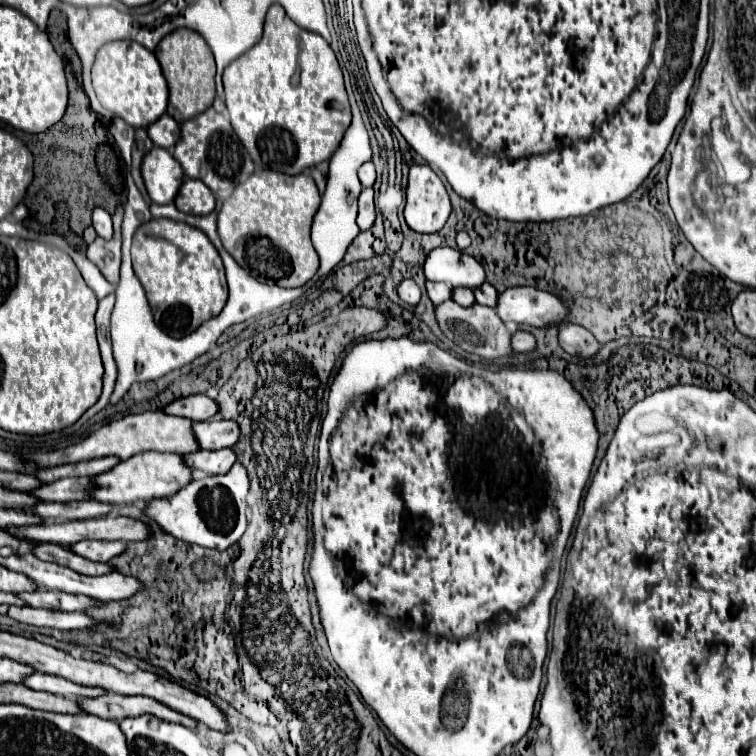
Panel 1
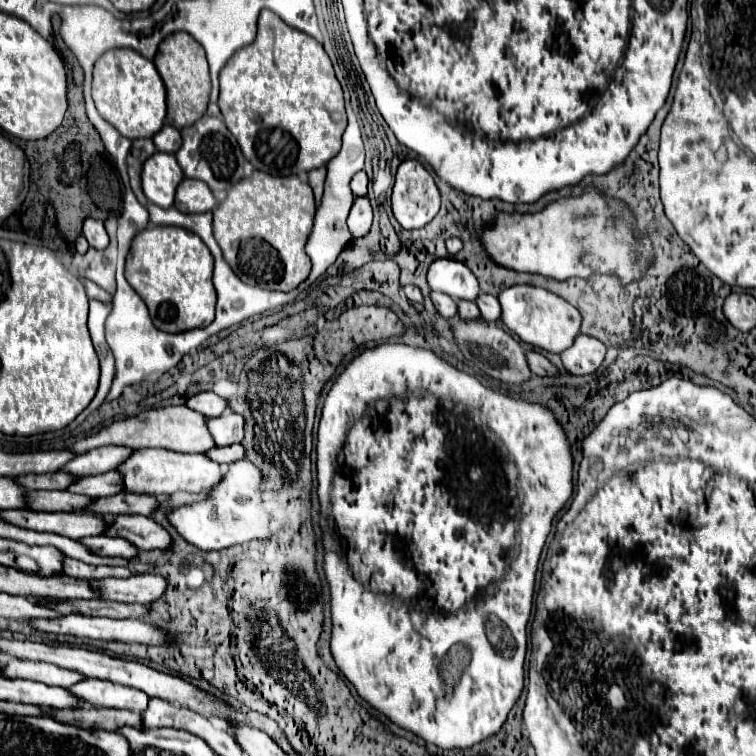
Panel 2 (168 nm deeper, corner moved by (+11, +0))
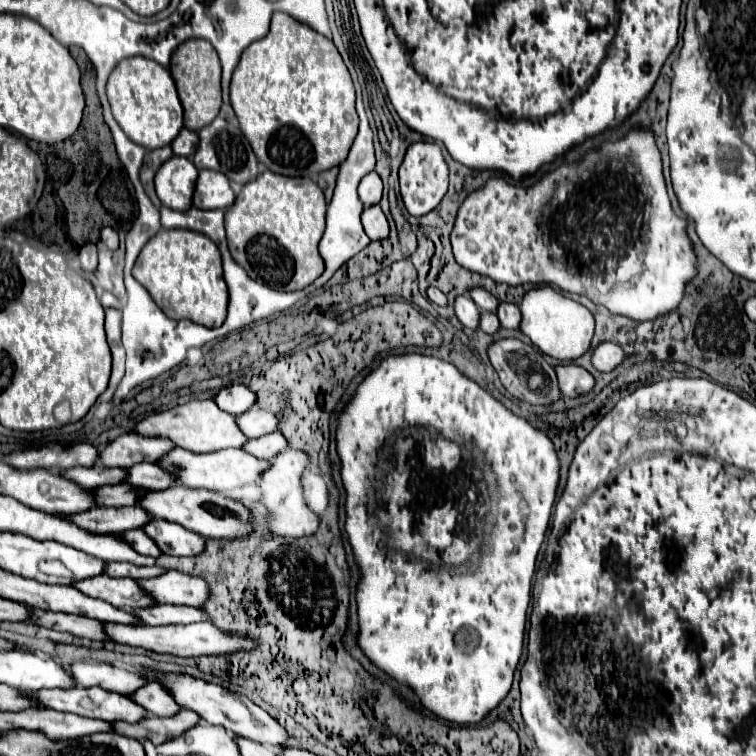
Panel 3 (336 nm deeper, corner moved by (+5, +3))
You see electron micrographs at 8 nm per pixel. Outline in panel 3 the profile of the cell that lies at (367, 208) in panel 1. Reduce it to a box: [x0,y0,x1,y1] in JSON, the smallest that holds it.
[361,204,389,240]

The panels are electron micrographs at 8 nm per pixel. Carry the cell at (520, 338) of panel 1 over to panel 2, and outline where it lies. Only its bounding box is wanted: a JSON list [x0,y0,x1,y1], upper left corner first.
[527,351,559,377]

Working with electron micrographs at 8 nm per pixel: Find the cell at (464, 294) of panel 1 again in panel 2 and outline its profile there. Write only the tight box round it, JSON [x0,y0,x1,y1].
[457,301,481,321]

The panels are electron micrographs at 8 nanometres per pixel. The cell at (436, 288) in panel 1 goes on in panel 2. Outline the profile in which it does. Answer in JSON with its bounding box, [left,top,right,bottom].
[431,293,457,319]

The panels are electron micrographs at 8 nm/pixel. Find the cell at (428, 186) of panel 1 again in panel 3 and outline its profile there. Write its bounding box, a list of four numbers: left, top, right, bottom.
[399,142,449,216]

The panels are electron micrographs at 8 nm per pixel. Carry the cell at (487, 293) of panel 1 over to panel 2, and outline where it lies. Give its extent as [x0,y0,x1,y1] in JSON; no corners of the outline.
[477,295,501,321]

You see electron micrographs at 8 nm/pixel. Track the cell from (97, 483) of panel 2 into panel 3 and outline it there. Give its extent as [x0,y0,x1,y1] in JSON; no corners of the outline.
[123,462,175,490]

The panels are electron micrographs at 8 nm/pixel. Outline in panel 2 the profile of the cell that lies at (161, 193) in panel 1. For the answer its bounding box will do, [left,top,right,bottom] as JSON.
[141,151,185,209]

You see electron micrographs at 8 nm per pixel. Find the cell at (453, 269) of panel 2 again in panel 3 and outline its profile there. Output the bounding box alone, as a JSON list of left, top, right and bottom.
[469,286,499,312]

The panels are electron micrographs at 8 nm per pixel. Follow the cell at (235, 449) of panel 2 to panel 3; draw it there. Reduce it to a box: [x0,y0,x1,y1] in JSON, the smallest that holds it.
[241,432,287,460]

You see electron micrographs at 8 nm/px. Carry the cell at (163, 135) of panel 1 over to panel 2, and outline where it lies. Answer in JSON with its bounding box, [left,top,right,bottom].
[153,125,181,153]

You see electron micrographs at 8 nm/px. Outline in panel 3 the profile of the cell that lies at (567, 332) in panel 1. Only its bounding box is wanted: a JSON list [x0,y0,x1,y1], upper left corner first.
[591,342,625,372]

